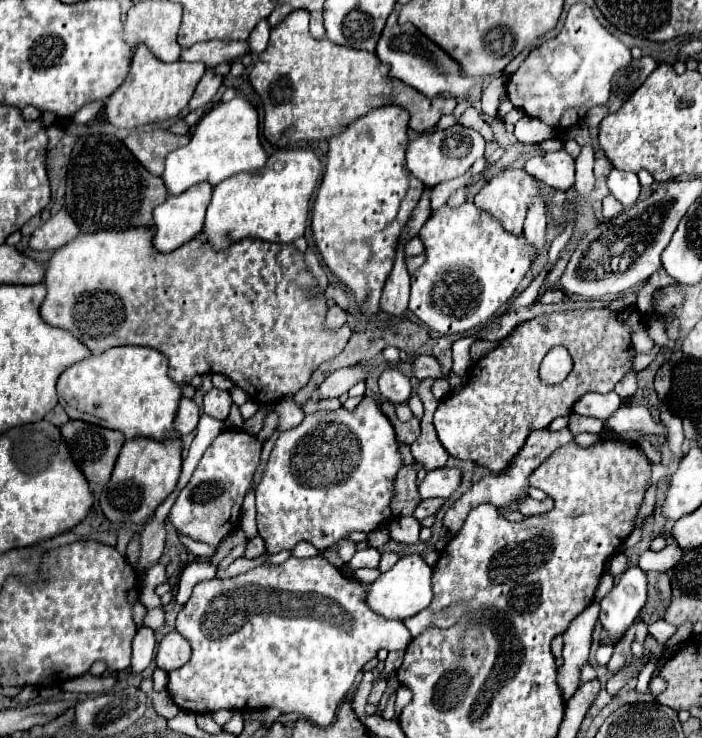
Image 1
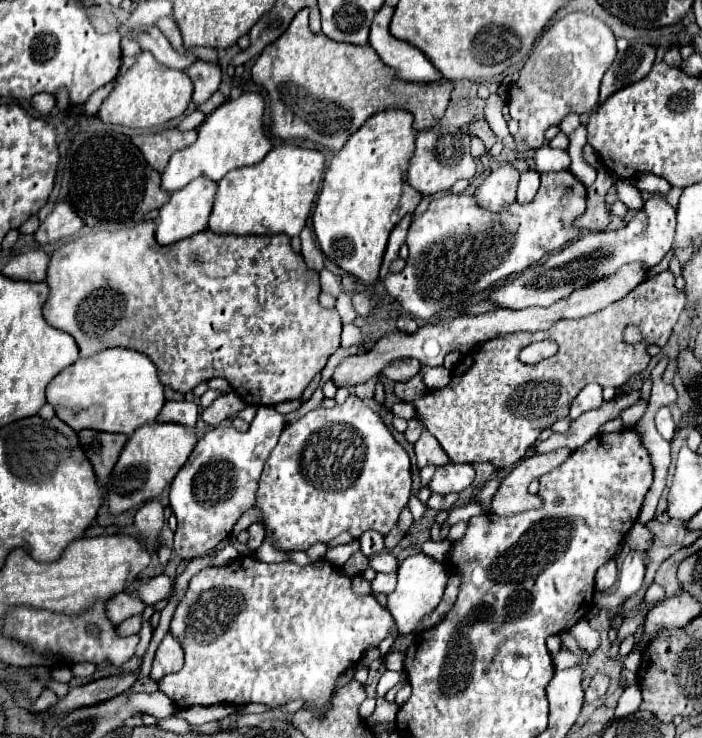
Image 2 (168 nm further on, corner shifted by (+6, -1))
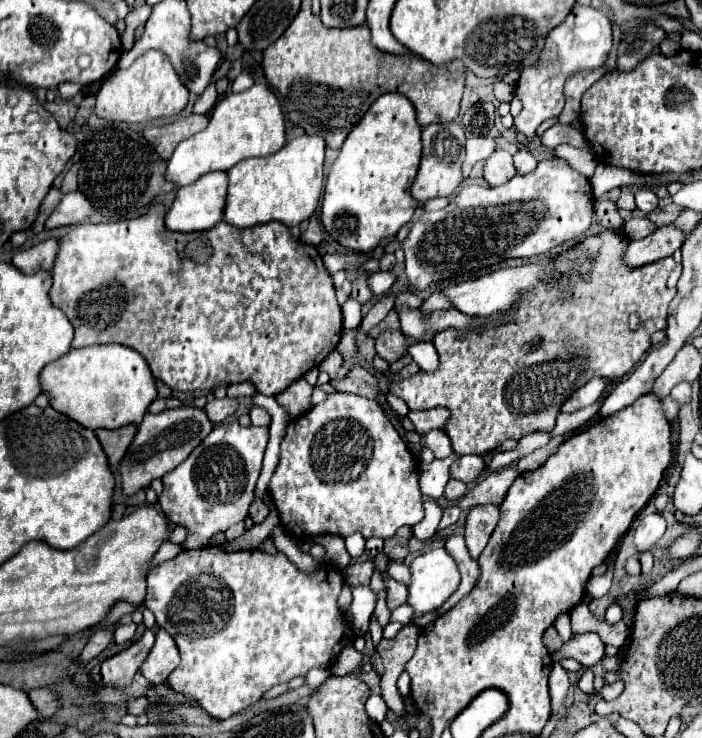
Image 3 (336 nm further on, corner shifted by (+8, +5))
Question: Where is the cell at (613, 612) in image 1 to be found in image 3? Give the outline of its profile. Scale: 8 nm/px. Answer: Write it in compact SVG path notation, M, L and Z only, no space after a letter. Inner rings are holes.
M651 513L641 517L637 529L635 529L635 547L637 547L637 557L641 553L651 551L651 547L663 537L665 533L665 519L659 513Z

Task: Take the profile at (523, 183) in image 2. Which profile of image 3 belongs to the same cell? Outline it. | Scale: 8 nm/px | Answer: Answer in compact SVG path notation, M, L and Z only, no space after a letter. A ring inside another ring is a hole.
M521 149L521 151L517 151L515 155L513 155L513 159L515 159L515 169L517 169L517 175L529 175L529 173L533 173L535 171L535 167L537 167L537 159L527 151L527 149Z

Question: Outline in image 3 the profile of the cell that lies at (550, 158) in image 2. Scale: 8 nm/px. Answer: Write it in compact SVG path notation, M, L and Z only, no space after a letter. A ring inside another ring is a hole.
M559 145L553 149L555 157L565 159L575 171L583 173L587 179L593 177L593 171L597 167L597 159L589 149L575 149L571 145Z

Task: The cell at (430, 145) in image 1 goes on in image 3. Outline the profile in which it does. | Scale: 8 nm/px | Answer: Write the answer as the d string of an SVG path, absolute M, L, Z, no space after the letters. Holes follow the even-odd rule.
M435 123L435 125L423 127L421 139L423 139L423 157L421 157L417 177L411 185L411 195L419 203L425 203L427 199L433 199L433 197L453 195L453 191L463 181L461 167L465 159L465 141L467 141L465 129L457 123Z

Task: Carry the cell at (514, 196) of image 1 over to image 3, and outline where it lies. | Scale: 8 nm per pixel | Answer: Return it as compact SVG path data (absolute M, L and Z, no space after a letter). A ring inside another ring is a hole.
M497 149L487 161L485 161L485 173L483 173L485 181L491 187L503 185L507 183L511 177L515 177L515 167L513 167L513 157L511 153Z

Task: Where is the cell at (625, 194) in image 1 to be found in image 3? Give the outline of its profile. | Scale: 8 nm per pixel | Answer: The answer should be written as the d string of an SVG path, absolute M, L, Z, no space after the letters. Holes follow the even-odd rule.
M637 187L635 189L635 203L637 203L637 209L645 211L645 213L651 213L655 207L657 207L657 195L647 189L647 187Z

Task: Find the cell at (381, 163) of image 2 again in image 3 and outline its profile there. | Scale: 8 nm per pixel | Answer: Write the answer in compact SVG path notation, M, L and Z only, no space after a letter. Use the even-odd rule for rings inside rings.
M399 93L381 95L369 107L361 123L347 135L337 159L329 169L325 197L321 205L321 223L329 237L351 251L369 255L383 239L395 235L399 227L409 223L415 213L415 203L409 201L409 187L417 175L419 161L421 161L421 125L415 121L415 107L411 105L409 99L405 99Z

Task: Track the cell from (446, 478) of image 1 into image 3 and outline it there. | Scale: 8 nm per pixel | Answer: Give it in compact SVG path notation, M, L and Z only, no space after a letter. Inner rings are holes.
M463 455L463 457L457 457L457 461L451 465L449 475L451 475L451 479L463 481L463 483L471 483L473 479L479 477L483 467L485 467L485 459L483 457Z

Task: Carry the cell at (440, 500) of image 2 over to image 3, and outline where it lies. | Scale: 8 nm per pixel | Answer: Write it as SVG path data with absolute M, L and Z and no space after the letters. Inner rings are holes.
M451 479L449 483L447 483L447 487L445 487L445 499L447 501L457 501L457 499L461 499L461 495L467 491L467 487L463 485L463 481L455 481L455 479Z

